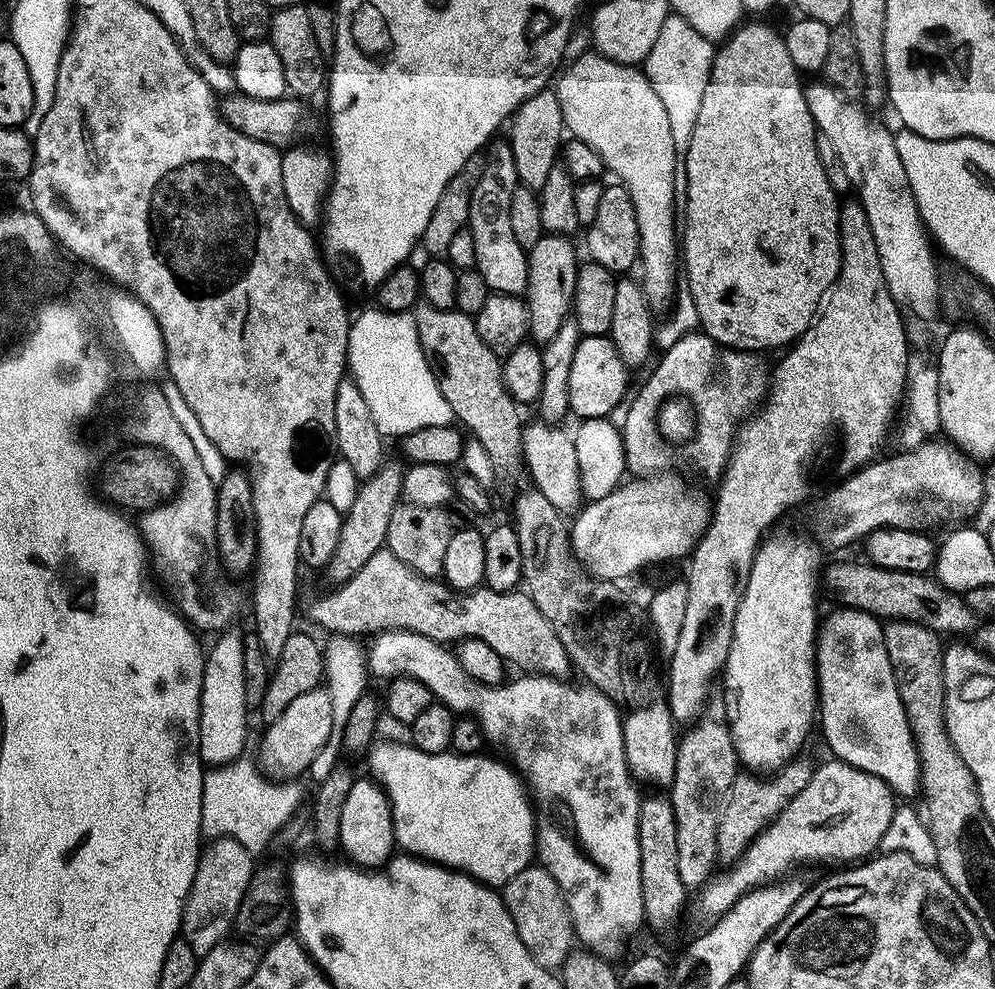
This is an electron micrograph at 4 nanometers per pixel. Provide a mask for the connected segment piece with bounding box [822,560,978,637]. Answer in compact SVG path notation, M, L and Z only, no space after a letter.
M838 560L829 565L827 563L823 569L823 583L825 580L827 586L838 596L838 602L845 607L860 609L884 622L909 620L945 637L952 636L955 632L977 631L978 617L974 610L970 610L970 606L966 606L963 595L942 586L935 575L910 574L862 562Z

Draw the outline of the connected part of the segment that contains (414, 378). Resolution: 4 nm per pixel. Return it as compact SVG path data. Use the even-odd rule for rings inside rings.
M373 306L357 320L355 317L348 330L348 367L351 379L362 390L362 398L366 398L366 406L370 406L381 437L403 438L426 426L453 423L450 402L446 402L436 373L420 345L415 315L386 312Z

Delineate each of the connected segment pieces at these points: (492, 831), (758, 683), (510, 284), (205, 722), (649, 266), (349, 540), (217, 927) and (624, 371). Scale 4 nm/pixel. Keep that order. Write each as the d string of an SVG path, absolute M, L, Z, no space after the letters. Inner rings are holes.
M387 742L377 743L370 755L371 775L384 787L392 804L396 842L407 855L463 872L489 886L503 886L533 863L536 856L534 804L524 781L503 759L491 760L485 754L461 756L451 750L426 754L407 744Z
M790 532L785 536L771 536L756 549L748 585L734 618L734 638L722 673L722 699L728 725L732 727L737 761L756 774L774 773L797 759L799 752L796 751L803 746L818 716L816 580L818 584L822 572L822 548L815 539L807 540Z
M497 139L491 148L492 153L488 161L483 161L476 178L466 225L474 238L474 271L486 278L486 286L493 293L523 297L528 290L528 254L518 238L514 238L514 229L510 227L510 198L514 198L520 179L518 170L514 170L512 145L507 139Z
M228 630L223 633L212 644L212 649L207 649L206 659L204 662L204 677L202 678L202 686L200 687L200 759L205 765L219 766L230 764L232 760L239 759L240 756L245 755L246 748L244 748L244 739L248 736L248 715L250 715L250 709L246 702L246 678L244 677L244 671L242 670L242 662L244 661L244 636L241 633L236 633L236 630Z
M588 50L585 56L578 57L568 69L566 68L559 73L554 84L556 97L562 106L565 129L575 139L586 142L590 150L597 152L605 169L609 173L612 171L616 175L613 177L627 188L634 202L634 212L638 214L638 276L643 283L648 303L653 309L667 309L674 300L672 287L676 284L676 270L678 274L682 248L678 243L678 154L674 150L674 138L670 131L670 122L666 119L666 110L662 106L662 98L658 98L654 86L650 86L647 76L639 67L619 64L601 56L595 50Z
M385 459L376 473L361 483L364 485L357 490L348 512L346 508L343 513L342 534L338 538L338 546L334 546L330 562L326 565L326 573L328 572L333 585L346 583L354 574L358 574L358 570L362 570L362 566L366 566L366 562L370 562L370 558L374 558L374 554L385 547L390 518L393 510L398 507L404 487L405 469L400 468L401 461L397 460Z
M228 836L213 839L201 851L182 921L182 939L192 947L197 958L203 958L210 950L225 943L227 936L224 935L233 931L246 886L250 886L252 881L252 861L254 856L251 852Z
M581 336L578 350L574 350L574 362L570 365L570 409L577 412L580 420L599 420L608 418L619 403L626 400L630 370L622 362L611 336Z

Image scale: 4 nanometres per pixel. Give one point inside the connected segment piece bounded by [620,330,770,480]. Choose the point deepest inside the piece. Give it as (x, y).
(722, 384)

